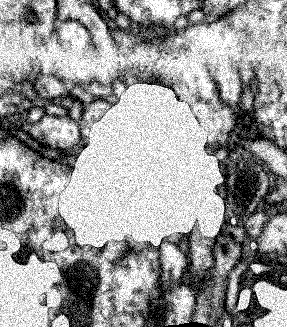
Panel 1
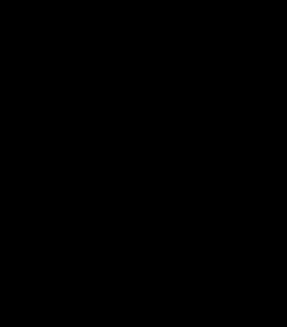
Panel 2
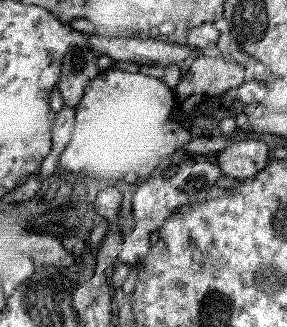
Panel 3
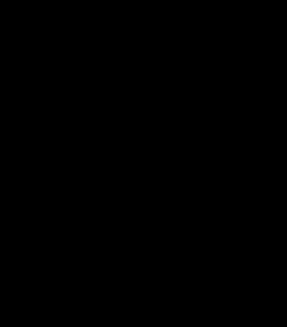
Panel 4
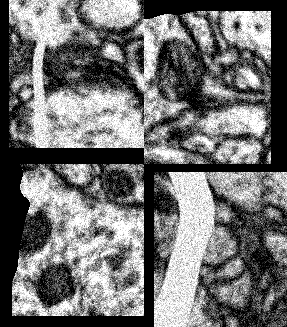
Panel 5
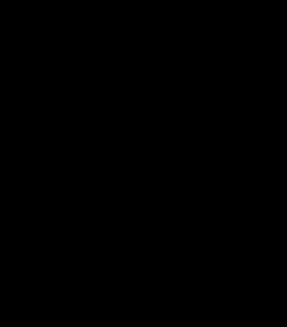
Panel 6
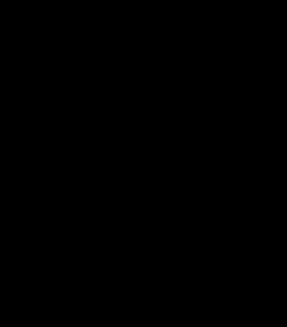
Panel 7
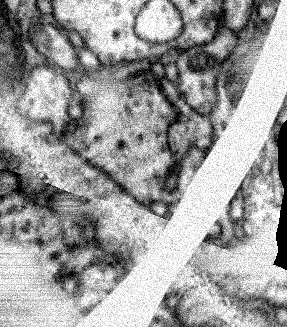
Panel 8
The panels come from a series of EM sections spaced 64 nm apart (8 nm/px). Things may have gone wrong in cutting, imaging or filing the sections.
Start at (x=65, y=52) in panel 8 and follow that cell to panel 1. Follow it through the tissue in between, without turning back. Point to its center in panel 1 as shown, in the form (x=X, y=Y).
(x=74, y=36)

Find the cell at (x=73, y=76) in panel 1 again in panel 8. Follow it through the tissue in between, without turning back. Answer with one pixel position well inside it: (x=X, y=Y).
(x=48, y=100)

